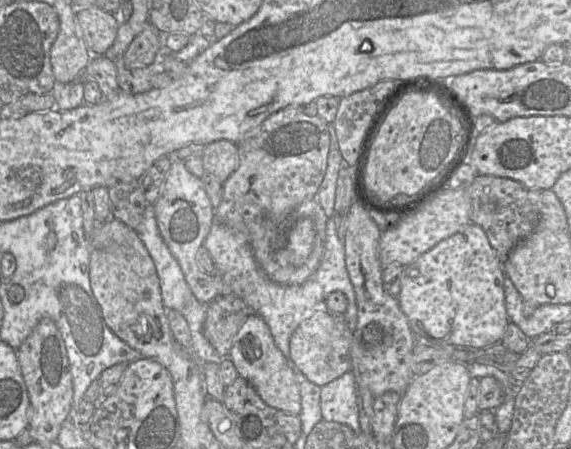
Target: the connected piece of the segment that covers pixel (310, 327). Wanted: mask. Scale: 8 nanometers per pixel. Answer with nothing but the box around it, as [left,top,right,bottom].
[290,303,351,387]

